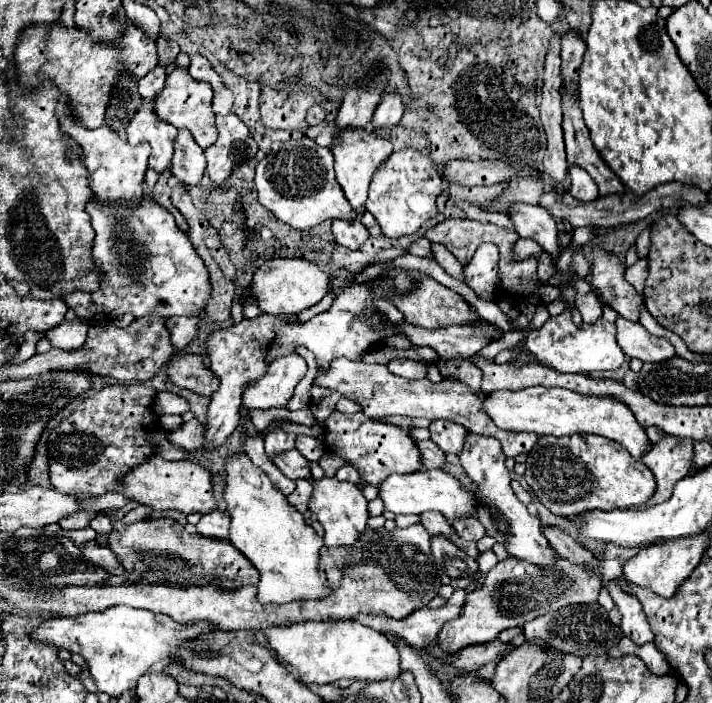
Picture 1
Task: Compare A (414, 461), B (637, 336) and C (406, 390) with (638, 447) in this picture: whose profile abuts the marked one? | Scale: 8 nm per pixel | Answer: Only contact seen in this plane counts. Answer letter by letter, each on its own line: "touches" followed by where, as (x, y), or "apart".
A: apart
B: apart
C: touches (498, 426)

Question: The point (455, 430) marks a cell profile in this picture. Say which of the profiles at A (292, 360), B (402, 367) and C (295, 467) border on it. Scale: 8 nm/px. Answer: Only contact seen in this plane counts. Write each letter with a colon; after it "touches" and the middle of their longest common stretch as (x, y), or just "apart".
A: apart
B: apart
C: apart

